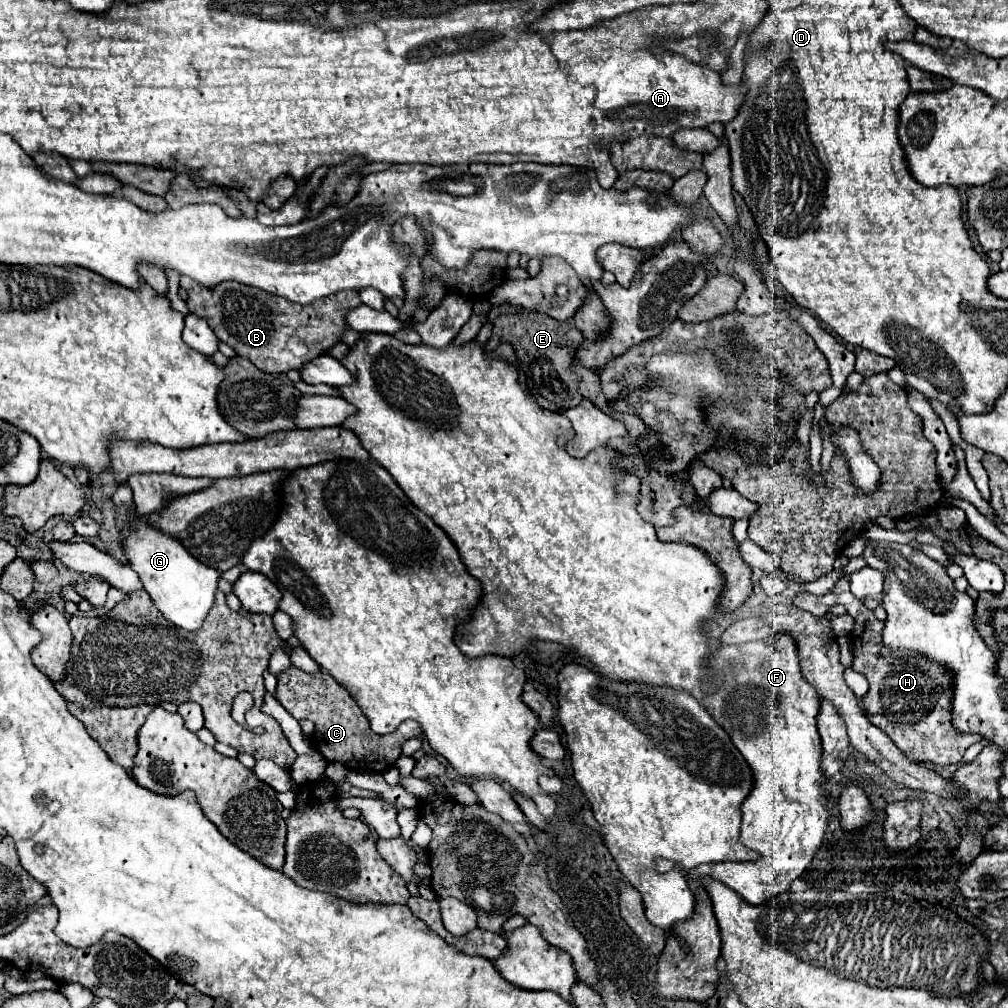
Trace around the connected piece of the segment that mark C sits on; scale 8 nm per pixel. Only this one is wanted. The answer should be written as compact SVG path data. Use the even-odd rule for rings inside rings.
M290 667L278 675L276 697L282 707L298 721L310 719L316 725L312 743L322 753L322 757L326 761L340 761L348 769L382 773L396 763L400 757L400 747L406 739L422 735L422 729L416 721L404 721L396 733L390 735L372 733L368 717L362 713L356 699L342 685L338 685L334 677L326 675L326 671L322 671L322 677L306 677L306 673L302 673L298 667Z

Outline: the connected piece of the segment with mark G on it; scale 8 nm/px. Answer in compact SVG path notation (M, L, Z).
M138 529L134 537L126 537L124 553L130 565L134 565L134 571L138 571L138 575L142 577L144 589L156 601L154 605L170 623L186 631L202 629L216 599L220 579L218 571L202 565L200 561L190 557L186 549L178 545L178 541L170 541L170 537L154 533L154 529Z

